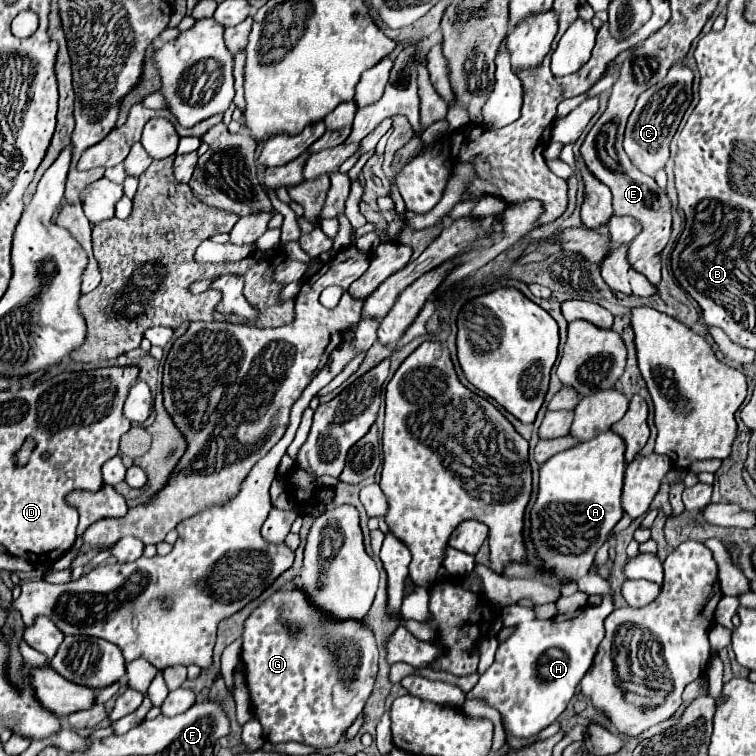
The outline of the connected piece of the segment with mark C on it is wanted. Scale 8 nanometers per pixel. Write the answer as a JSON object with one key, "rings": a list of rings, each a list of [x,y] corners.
{"rings":[[[675,63],[663,81],[659,81],[651,89],[647,89],[637,99],[637,105],[635,105],[635,109],[627,121],[623,145],[625,145],[627,153],[631,155],[631,161],[643,173],[655,175],[661,167],[665,167],[665,163],[669,159],[671,137],[675,135],[683,113],[691,105],[691,85],[693,85],[693,71],[683,63]]]}

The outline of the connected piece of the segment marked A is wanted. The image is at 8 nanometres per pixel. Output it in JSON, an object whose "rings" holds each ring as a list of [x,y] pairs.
{"rings":[[[613,431],[561,451],[541,465],[539,497],[531,511],[531,537],[545,569],[567,581],[577,581],[589,573],[597,549],[623,517],[623,475],[625,441]]]}

